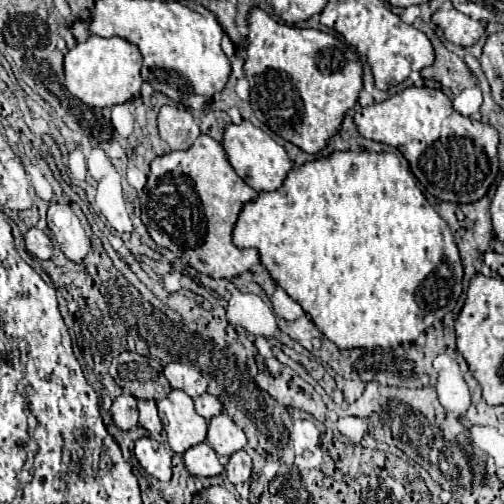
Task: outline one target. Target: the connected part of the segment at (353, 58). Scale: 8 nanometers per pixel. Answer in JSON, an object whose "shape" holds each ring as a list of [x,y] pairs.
{"shape":[[[251,7],[247,15],[249,35],[247,35],[247,59],[243,65],[245,79],[251,89],[251,107],[255,117],[265,123],[273,133],[281,135],[285,141],[301,147],[307,153],[317,153],[333,137],[347,113],[357,103],[359,91],[363,89],[361,61],[349,45],[337,37],[323,33],[319,29],[299,29],[293,25],[273,21],[263,9]]]}

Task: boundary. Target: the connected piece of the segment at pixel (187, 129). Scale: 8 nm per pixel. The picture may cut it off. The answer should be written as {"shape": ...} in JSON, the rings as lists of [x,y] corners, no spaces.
{"shape":[[[163,105],[159,111],[159,135],[169,143],[171,151],[189,149],[193,141],[199,137],[199,125],[187,109],[179,109],[177,105]]]}

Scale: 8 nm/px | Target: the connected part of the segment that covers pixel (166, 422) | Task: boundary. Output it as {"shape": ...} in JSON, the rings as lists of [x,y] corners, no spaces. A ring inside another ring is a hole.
{"shape":[[[173,389],[165,399],[157,401],[157,407],[167,441],[177,455],[205,441],[207,421],[195,411],[193,399],[187,393]]]}

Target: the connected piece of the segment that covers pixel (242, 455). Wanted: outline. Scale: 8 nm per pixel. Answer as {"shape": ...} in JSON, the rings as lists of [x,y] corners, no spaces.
{"shape":[[[243,449],[233,453],[225,471],[227,471],[227,477],[233,485],[241,485],[241,483],[249,481],[249,477],[251,477],[251,457]]]}

